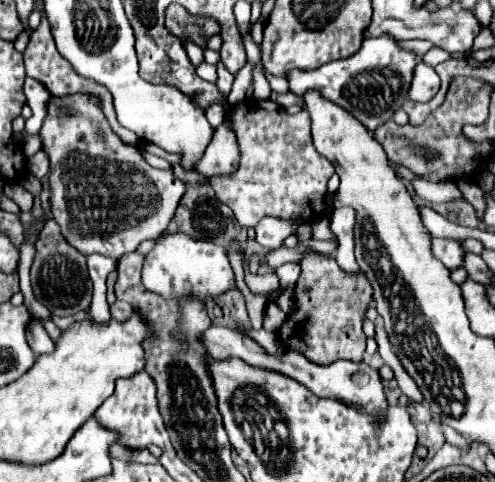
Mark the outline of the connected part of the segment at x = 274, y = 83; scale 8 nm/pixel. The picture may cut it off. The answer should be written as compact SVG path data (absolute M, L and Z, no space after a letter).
M264 71L264 74L269 81L271 90L278 93L285 93L289 91L288 82L285 78L280 78L277 76L272 76Z

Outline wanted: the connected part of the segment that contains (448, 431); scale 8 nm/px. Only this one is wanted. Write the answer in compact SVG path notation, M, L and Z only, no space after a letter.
M442 424L442 426L443 433L447 442L462 448L462 450L467 450L468 444L460 433L456 432L454 429L447 425Z

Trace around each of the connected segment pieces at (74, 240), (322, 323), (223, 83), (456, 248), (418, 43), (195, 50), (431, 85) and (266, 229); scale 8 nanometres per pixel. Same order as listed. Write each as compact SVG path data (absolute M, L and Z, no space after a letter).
M76 92L60 98L52 96L48 100L46 118L38 136L42 140L42 150L50 158L52 216L58 222L66 242L72 244L72 248L76 248L80 254L102 254L120 260L124 254L134 252L140 242L152 240L168 228L178 200L184 194L184 182L176 178L172 170L152 168L136 146L122 142L110 128L100 108L98 96L92 96L88 92Z
M310 254L302 262L302 274L296 282L296 310L288 316L284 326L280 328L280 338L288 348L300 350L308 360L316 364L332 364L336 360L352 360L352 362L362 362L364 350L366 350L366 336L362 332L362 320L366 310L370 308L372 300L372 286L368 278L358 272L358 274L348 274L344 272L338 262L332 256L324 254Z
M218 62L218 82L216 82L216 86L218 86L218 90L222 92L222 96L226 98L228 94L230 94L230 88L232 88L232 82L234 82L234 76L224 68L224 64L222 62Z
M432 238L432 252L448 270L456 270L456 268L464 266L464 250L454 240Z
M406 40L406 42L398 42L398 46L406 52L416 52L418 58L422 58L430 48L432 48L432 42L426 42L426 40Z
M184 42L184 48L186 48L188 58L190 58L190 62L192 62L194 66L200 66L200 64L204 62L204 52L202 52L200 46L196 46L196 44L192 44L192 42Z
M420 62L414 70L412 86L410 86L410 98L416 102L428 102L440 88L440 78L434 72L432 66Z
M266 216L256 226L256 242L268 250L276 250L283 245L287 236L296 232L303 222L300 220L284 220Z

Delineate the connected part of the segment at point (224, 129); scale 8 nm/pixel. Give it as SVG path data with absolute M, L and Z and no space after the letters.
M224 104L224 122L214 130L214 138L208 144L200 164L196 164L196 170L208 178L214 176L230 176L240 166L240 150L236 134L230 126L230 104Z

